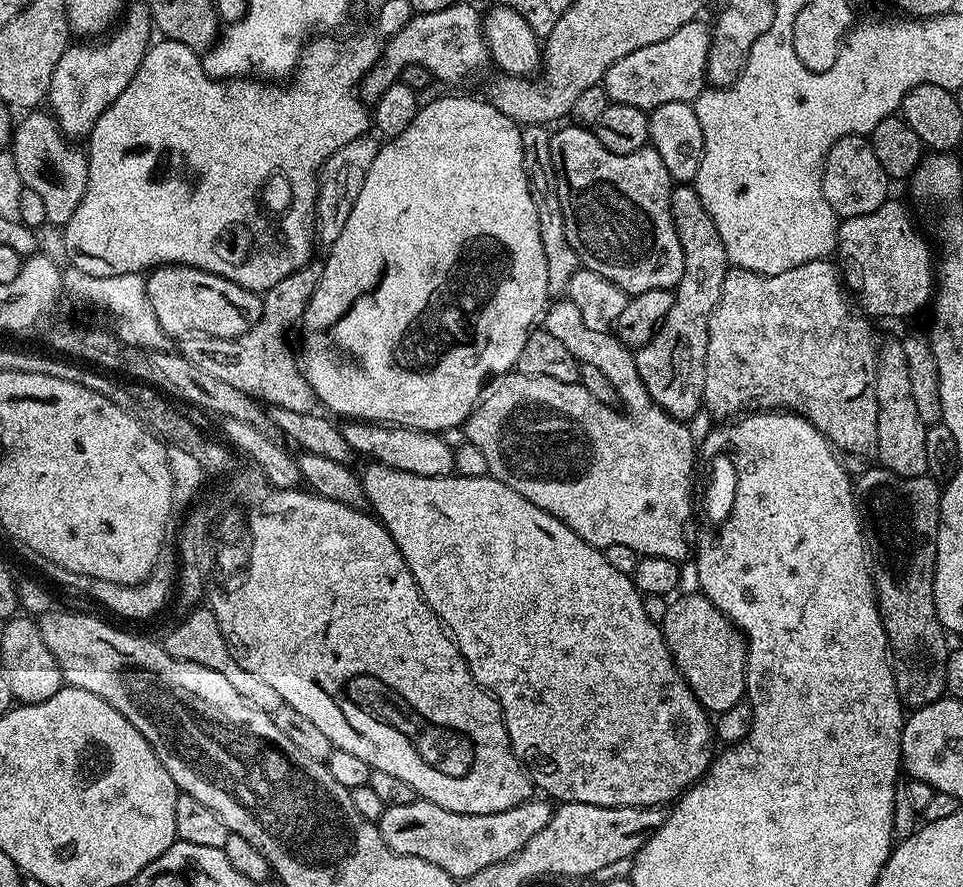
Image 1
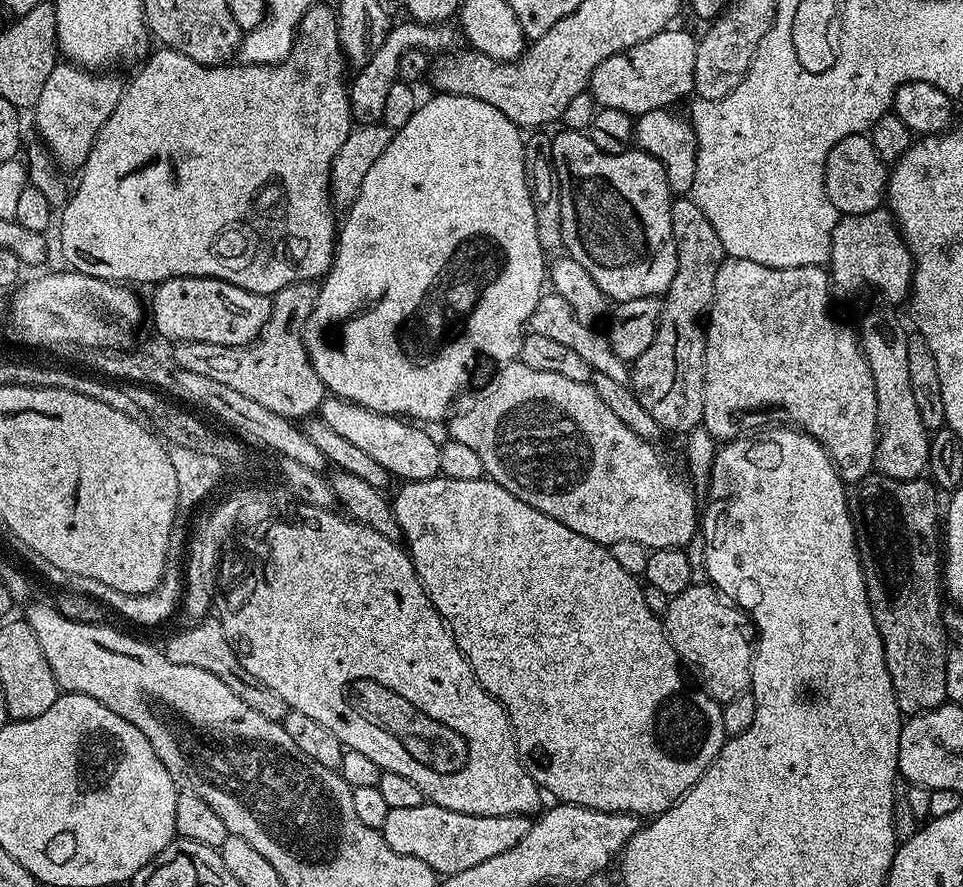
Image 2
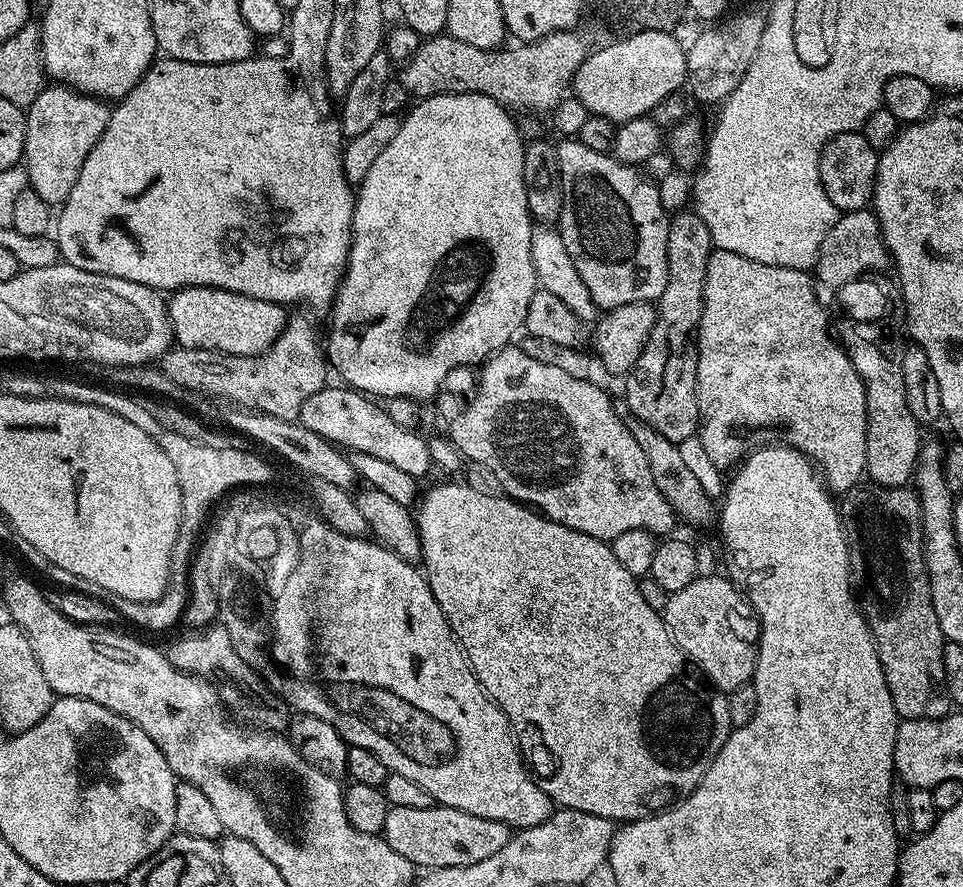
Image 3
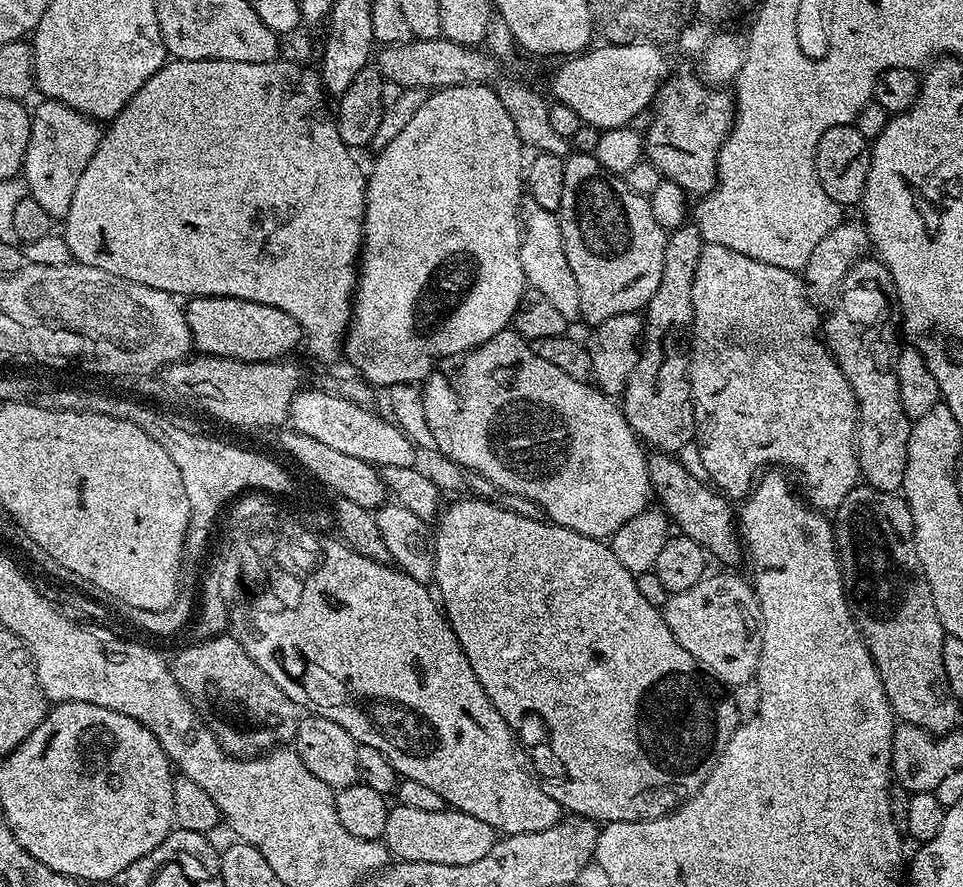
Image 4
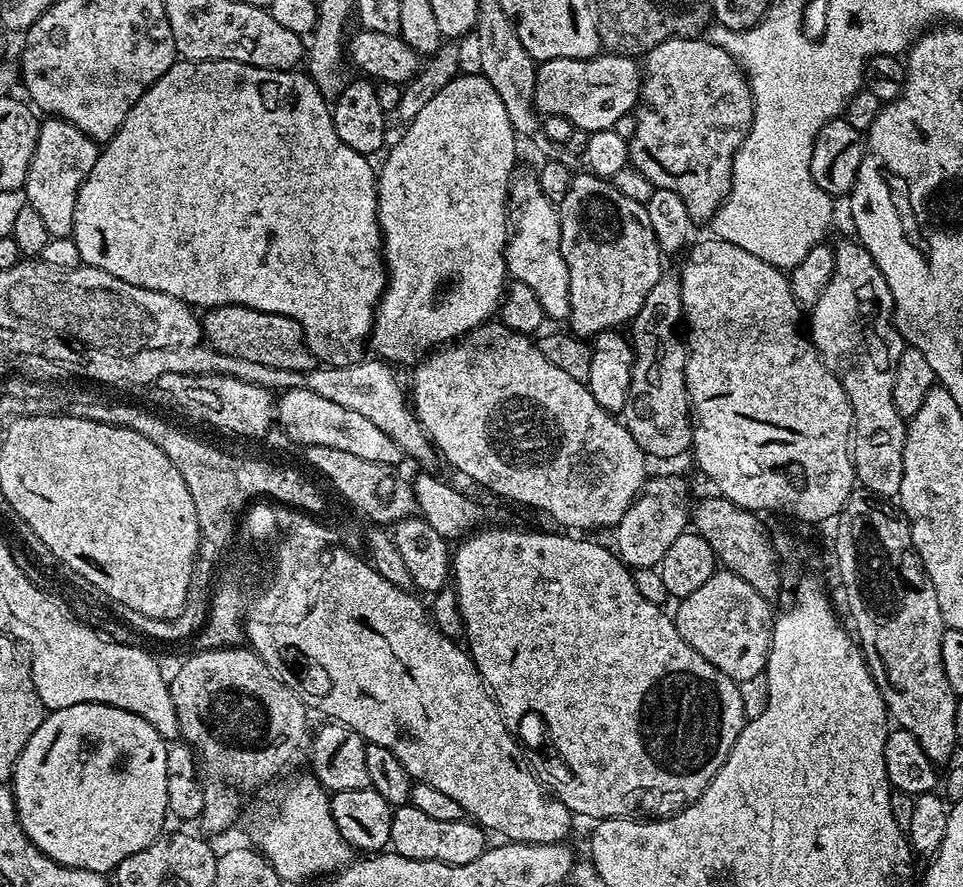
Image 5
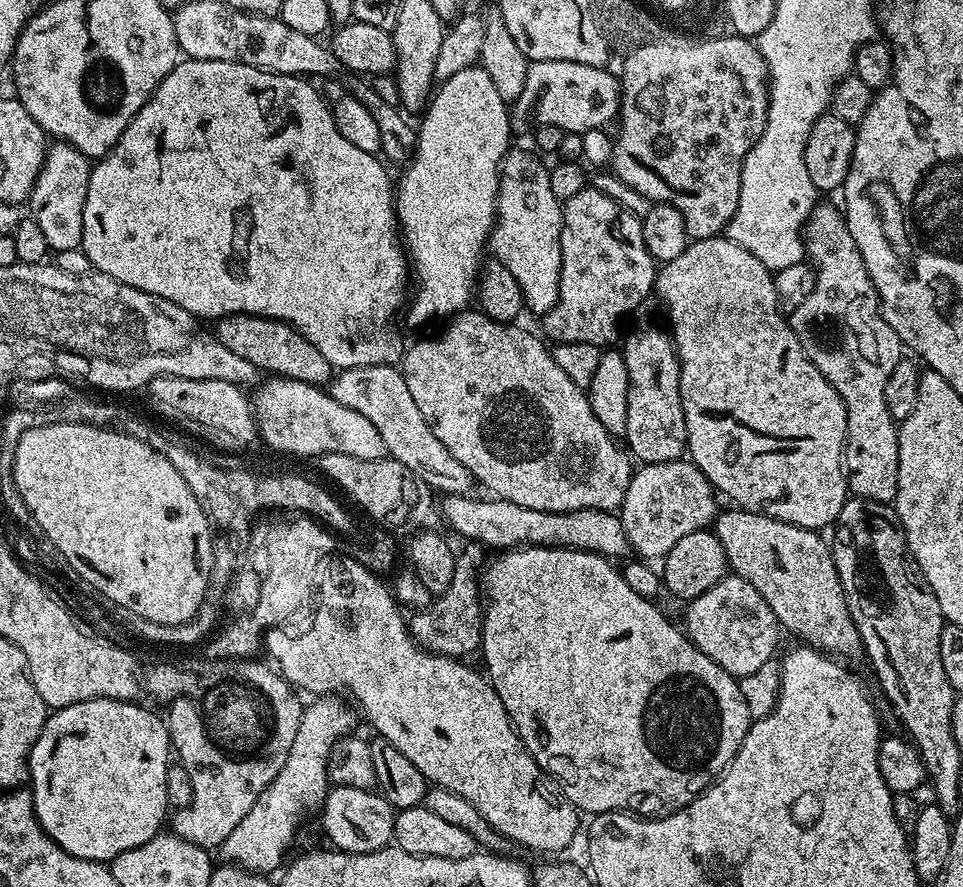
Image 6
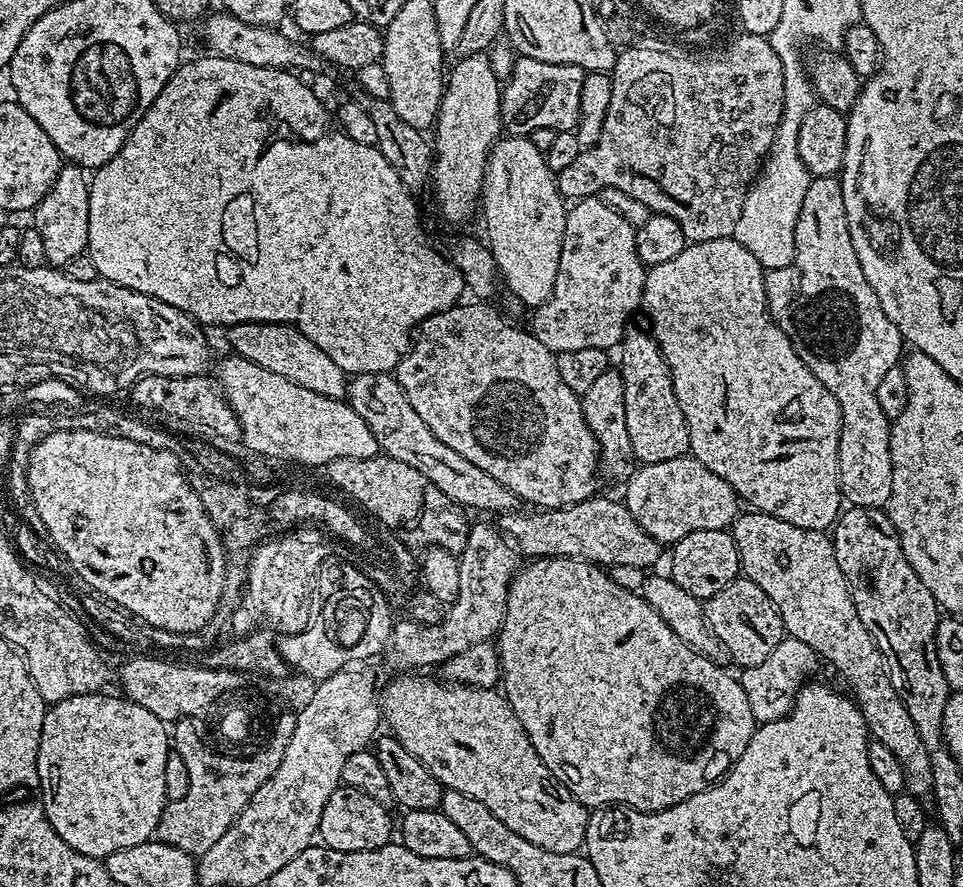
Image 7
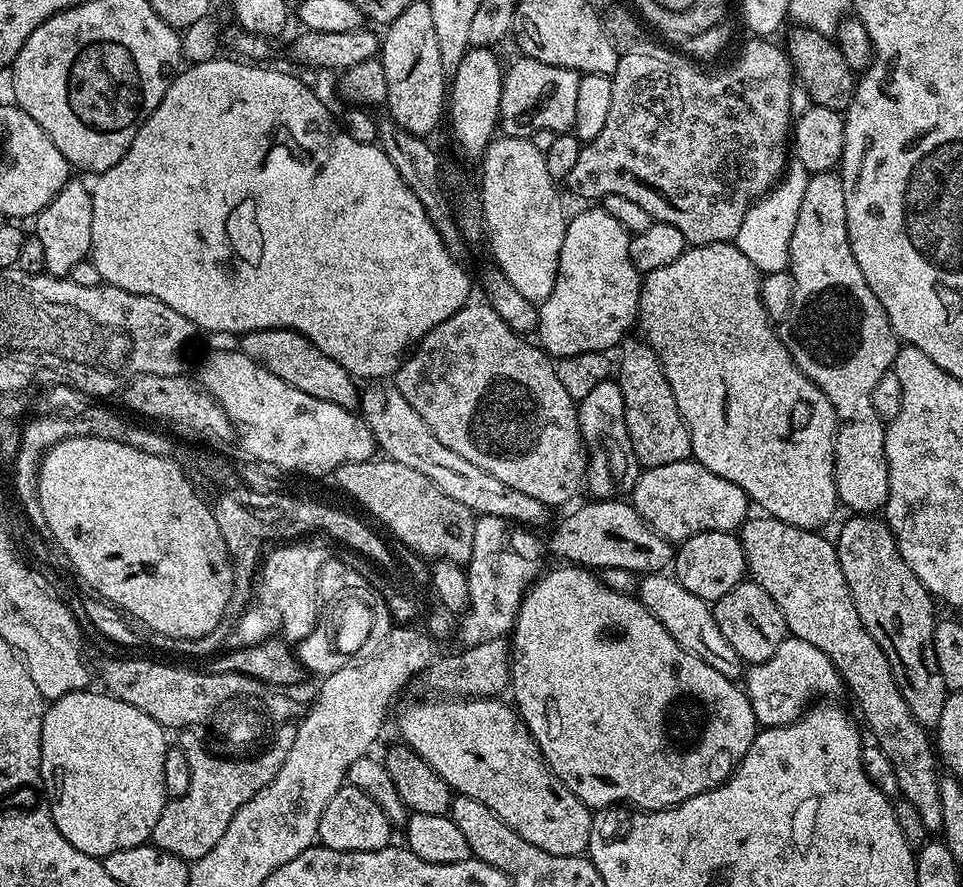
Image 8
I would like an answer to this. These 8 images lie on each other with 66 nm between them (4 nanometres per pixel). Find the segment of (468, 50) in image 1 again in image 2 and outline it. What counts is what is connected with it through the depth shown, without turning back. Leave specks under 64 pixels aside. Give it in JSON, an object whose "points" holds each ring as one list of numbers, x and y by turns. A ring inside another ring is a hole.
{"points":[[411,18,405,21,405,24,393,23,388,29,382,46,372,51,365,64,355,69,356,77,353,80,351,77,348,84,348,100,352,104,353,121,360,124,375,124,380,120,382,106,386,106,386,90,397,79,396,71,402,54,413,50,419,50,425,54,443,54,457,47,458,32,451,23,418,24]]}

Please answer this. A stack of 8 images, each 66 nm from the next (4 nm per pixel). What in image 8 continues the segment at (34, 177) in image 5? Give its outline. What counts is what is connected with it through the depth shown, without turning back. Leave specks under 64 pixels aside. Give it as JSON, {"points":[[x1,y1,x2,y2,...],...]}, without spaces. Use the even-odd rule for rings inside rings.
{"points":[[72,178,35,217,34,235,39,238,44,269,49,275,57,278,67,277,68,272,89,255,92,247,93,214,94,206,89,185]]}

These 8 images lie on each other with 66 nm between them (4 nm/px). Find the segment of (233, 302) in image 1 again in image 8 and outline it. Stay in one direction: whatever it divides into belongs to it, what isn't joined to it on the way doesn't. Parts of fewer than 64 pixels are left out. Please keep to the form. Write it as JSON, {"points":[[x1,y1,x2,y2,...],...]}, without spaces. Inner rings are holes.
{"points":[[267,328,261,332,245,332,239,337,239,340,239,351,244,352,246,358,250,358,254,362,258,362,258,366,270,370,270,374,282,378,282,382,294,386,294,390,302,390,302,394,310,394,310,398,322,398,322,402,334,402,334,406,342,406,349,410,355,409,359,405,362,392,360,388,356,389,357,377,352,376,342,366,338,366,338,362,334,362,334,358,322,354,322,350,318,350,318,346,314,346,314,342,310,342,301,332,295,332,293,328]]}

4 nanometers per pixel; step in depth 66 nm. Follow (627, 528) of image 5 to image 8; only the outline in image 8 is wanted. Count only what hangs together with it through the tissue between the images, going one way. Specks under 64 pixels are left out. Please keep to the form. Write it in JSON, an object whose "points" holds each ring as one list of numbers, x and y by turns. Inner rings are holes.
{"points":[[694,458,645,469,639,479,636,480,636,484,630,493,630,500,636,512,660,536,664,536,673,542,683,542,696,533,737,531,750,514,750,511,748,512,750,501,742,488,735,486,728,479,714,474]]}

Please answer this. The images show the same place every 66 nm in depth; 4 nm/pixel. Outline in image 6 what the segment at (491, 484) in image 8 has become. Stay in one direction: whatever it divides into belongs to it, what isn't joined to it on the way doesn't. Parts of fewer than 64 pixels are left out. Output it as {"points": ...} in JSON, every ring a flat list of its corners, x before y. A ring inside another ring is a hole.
{"points":[[375,364,374,366,341,369,328,384,328,393,342,406,356,410,369,419,382,437,385,453,426,481,435,491,445,495,467,495,474,486,472,475,447,450,428,427,422,412,410,395,405,378,395,365]]}

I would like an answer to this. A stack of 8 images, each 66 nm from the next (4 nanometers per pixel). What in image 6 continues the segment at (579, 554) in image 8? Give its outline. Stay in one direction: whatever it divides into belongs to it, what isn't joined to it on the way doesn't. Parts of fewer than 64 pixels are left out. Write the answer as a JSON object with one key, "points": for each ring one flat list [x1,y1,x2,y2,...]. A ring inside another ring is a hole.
{"points":[[475,494,445,495,439,501,440,514,445,525,449,524,454,531,468,542,475,542,481,546,487,546,495,550,511,550,513,548,577,548,587,552,597,552,599,556,617,558,627,557,630,552,626,531,616,512,603,512,597,508,583,508,577,512,547,512,546,510,530,510,526,506,518,506,518,502,501,500,499,498,487,498,479,500]]}

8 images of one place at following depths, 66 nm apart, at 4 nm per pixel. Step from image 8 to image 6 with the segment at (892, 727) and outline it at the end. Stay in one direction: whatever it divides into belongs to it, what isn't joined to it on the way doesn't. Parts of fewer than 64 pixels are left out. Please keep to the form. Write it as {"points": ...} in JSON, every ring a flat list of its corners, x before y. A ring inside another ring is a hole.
{"points":[[739,506,724,508,715,519,714,531,718,542,722,542,726,550,729,569,750,582,750,586,754,586,754,590,766,598,766,606,774,610,774,618,785,633,793,632,805,645,818,648,844,662,856,660,859,656,861,659,865,655,864,643,848,609,829,541,825,537,823,540,819,531,775,520,773,516,764,516,760,512,747,512]]}

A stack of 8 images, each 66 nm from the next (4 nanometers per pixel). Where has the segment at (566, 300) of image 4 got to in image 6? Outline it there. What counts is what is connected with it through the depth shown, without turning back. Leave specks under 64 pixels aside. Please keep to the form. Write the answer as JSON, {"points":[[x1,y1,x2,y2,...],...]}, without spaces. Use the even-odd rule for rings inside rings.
{"points":[[513,147,500,163,500,189,496,195,496,223,492,226,490,252,493,252,495,263,506,266,510,274,514,274,514,282,524,295,524,307,530,313,537,312,543,318,558,302,558,286,560,285,560,231,564,221,562,202,550,190,548,177,549,165,539,160,539,155,531,156,522,149]]}

